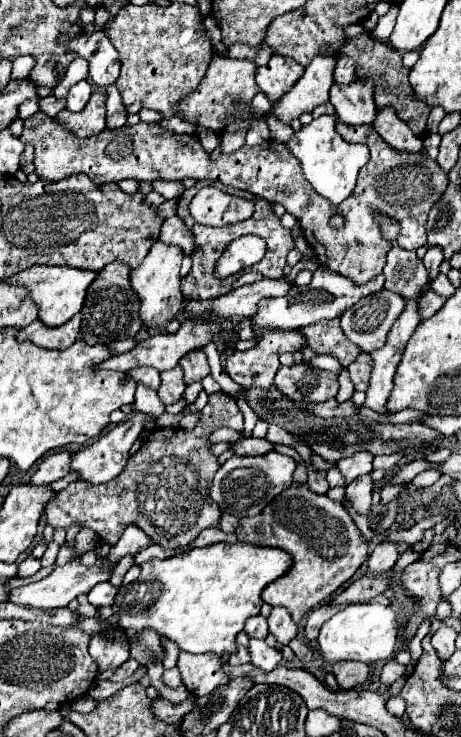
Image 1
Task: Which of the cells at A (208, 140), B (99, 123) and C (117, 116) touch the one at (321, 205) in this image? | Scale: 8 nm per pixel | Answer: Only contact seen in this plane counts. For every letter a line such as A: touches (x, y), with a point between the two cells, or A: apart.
A: touches (203, 146)
B: touches (73, 132)
C: touches (116, 128)

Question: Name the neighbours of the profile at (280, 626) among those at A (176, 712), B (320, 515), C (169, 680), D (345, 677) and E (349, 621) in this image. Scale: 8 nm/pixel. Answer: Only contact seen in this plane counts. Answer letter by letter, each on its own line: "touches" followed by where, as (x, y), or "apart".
A: apart
B: touches (288, 611)
C: apart
D: apart
E: apart

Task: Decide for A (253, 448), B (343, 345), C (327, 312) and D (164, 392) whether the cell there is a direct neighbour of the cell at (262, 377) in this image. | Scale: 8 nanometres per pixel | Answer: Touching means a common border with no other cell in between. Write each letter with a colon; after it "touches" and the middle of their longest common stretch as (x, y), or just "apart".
A: apart
B: touches (305, 336)
C: touches (280, 329)
D: apart

